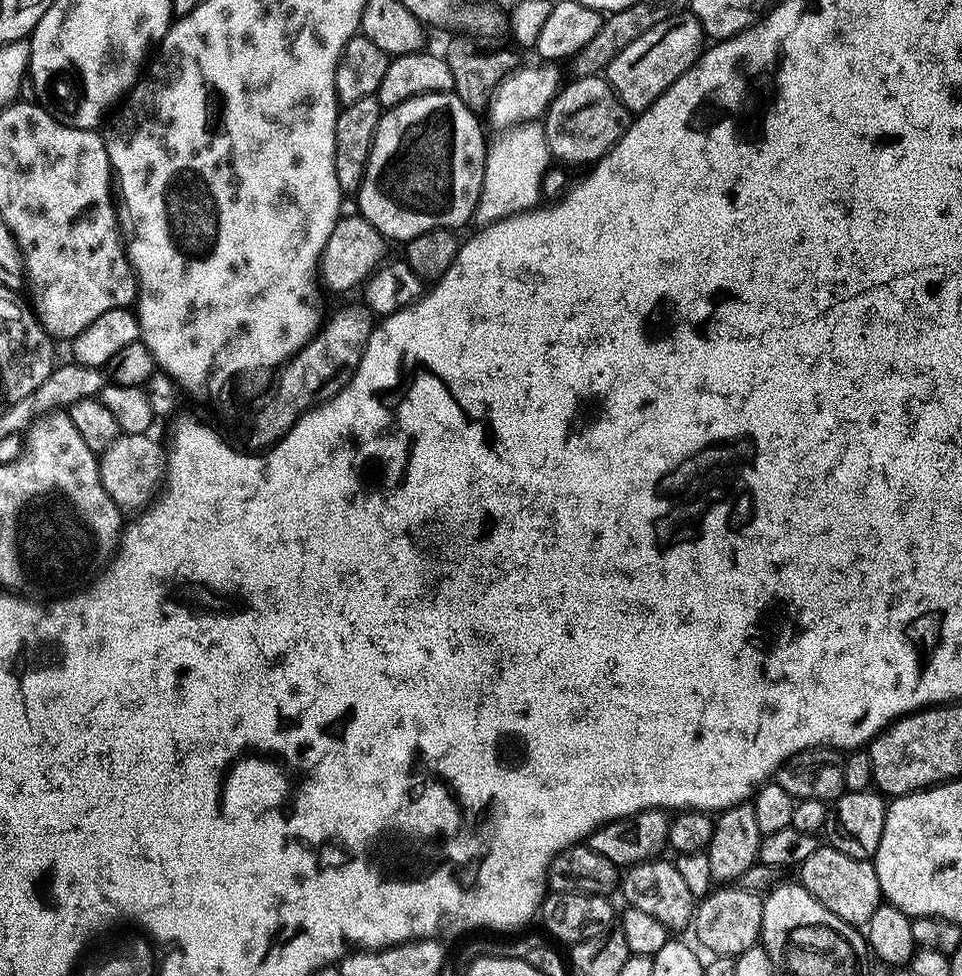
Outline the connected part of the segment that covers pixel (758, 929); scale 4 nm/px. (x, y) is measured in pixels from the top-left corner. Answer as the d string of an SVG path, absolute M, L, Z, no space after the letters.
M720 886L699 901L694 912L694 929L700 939L701 949L709 948L709 953L717 956L741 956L746 950L757 947L764 926L764 902L755 892L748 892L739 886Z

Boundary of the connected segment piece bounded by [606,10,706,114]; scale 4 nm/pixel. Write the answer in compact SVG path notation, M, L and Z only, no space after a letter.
M685 10L679 16L666 18L666 22L658 22L658 26L646 30L642 38L634 38L626 50L611 57L607 61L606 79L628 107L629 113L639 114L645 112L675 80L692 68L705 47L706 37L700 19Z

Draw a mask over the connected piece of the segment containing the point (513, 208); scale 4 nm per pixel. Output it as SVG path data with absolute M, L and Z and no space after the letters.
M523 122L505 127L501 132L504 133L496 141L488 144L488 156L484 160L482 194L478 198L474 217L475 223L480 226L537 207L541 203L544 173L550 168L543 123Z

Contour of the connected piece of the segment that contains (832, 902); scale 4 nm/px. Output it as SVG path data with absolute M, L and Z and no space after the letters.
M817 846L814 854L806 858L798 866L799 883L804 889L830 914L838 914L842 922L855 924L857 926L867 926L870 918L874 918L874 912L880 908L882 897L878 886L878 874L876 866L872 860L859 860L850 858L850 854L842 854L837 848L831 846Z

